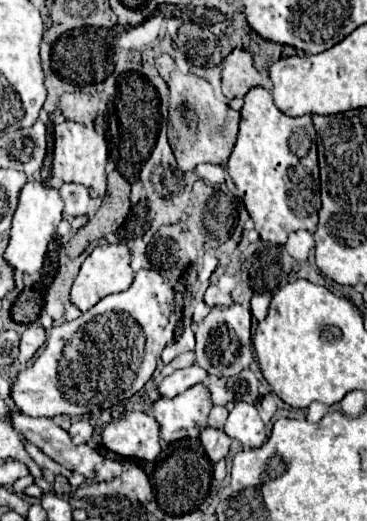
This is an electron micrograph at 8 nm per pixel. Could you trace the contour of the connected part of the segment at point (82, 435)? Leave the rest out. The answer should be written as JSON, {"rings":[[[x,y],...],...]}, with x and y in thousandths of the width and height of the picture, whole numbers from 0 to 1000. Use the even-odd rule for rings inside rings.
{"rings":[[[202,806],[185,829],[191,829],[191,841],[202,852],[234,852],[245,845],[256,821],[240,806]]]}

